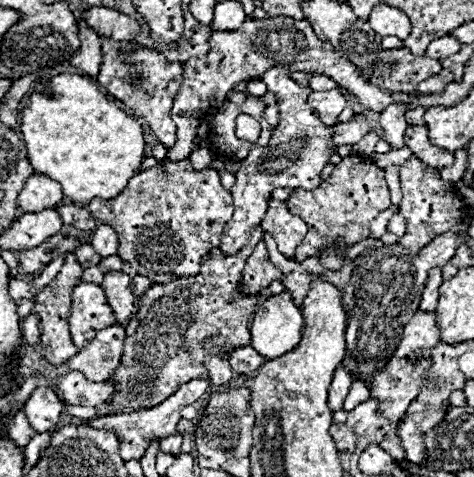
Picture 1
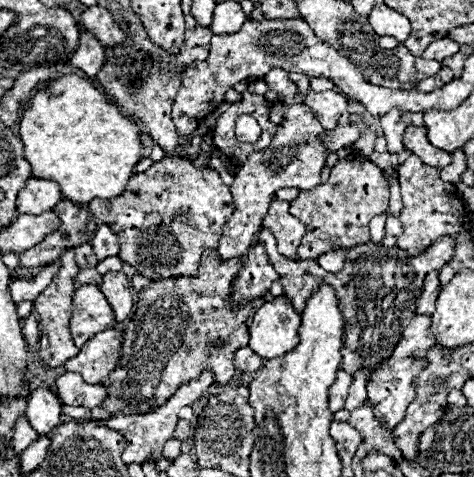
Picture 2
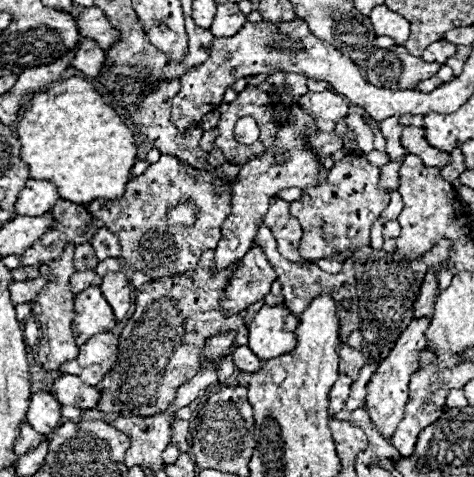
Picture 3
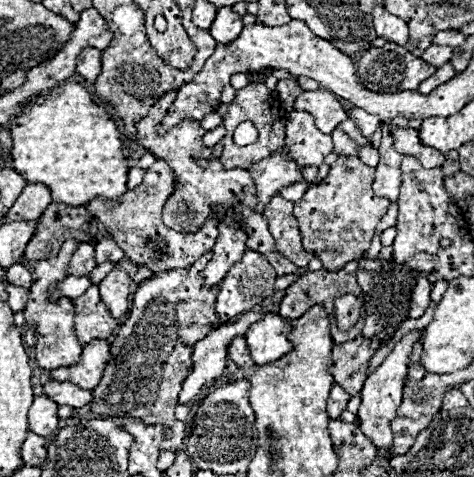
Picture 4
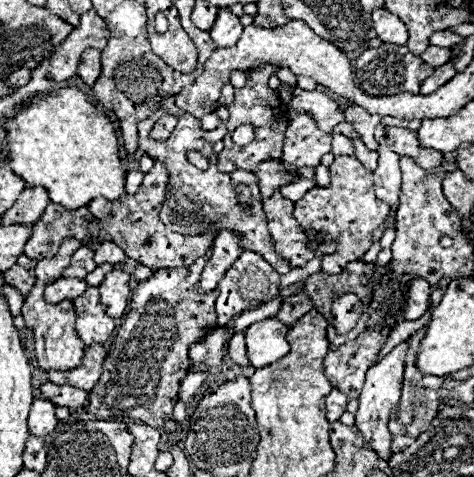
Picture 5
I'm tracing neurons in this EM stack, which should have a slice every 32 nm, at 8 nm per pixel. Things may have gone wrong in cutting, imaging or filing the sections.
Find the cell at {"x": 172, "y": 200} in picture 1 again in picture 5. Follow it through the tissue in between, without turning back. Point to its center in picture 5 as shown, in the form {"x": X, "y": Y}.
{"x": 135, "y": 224}

